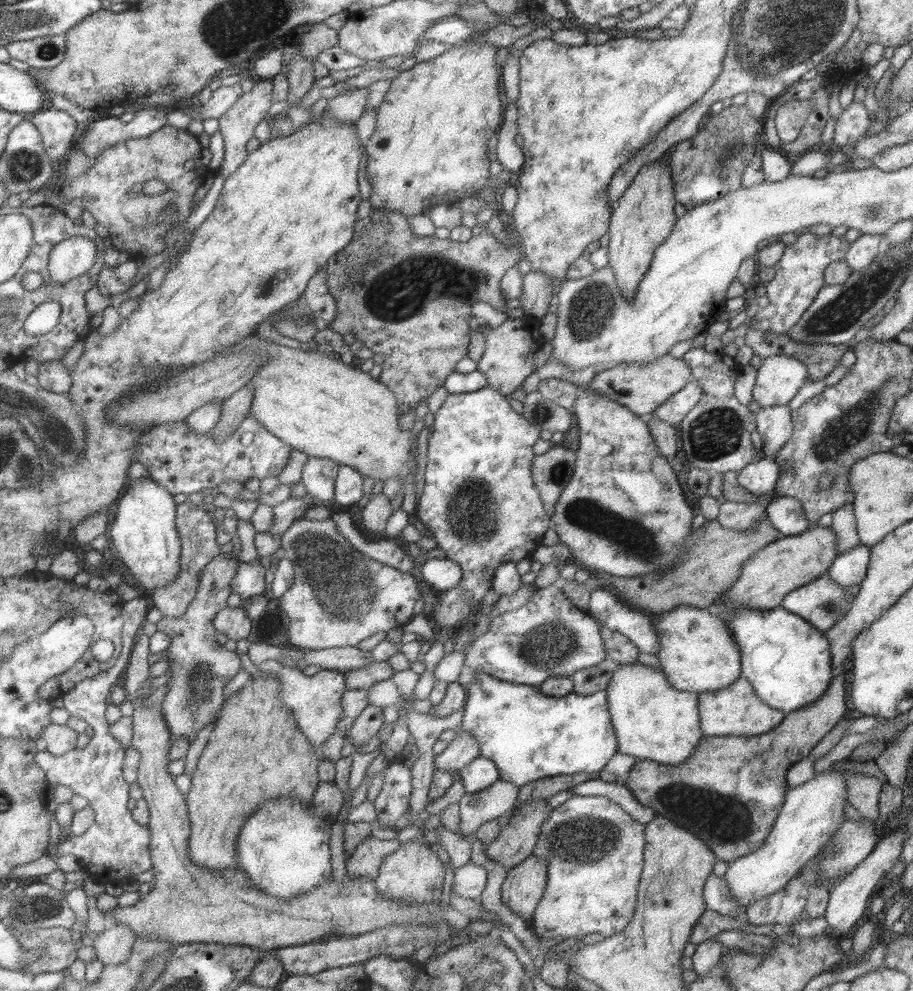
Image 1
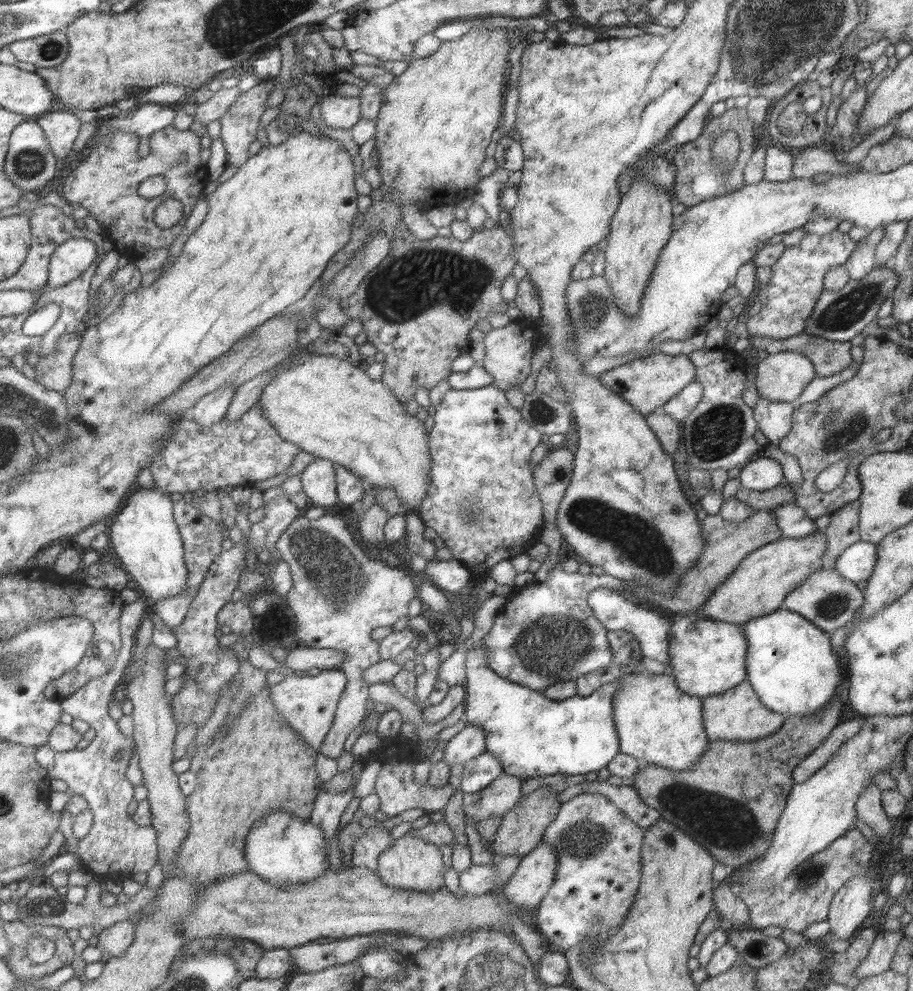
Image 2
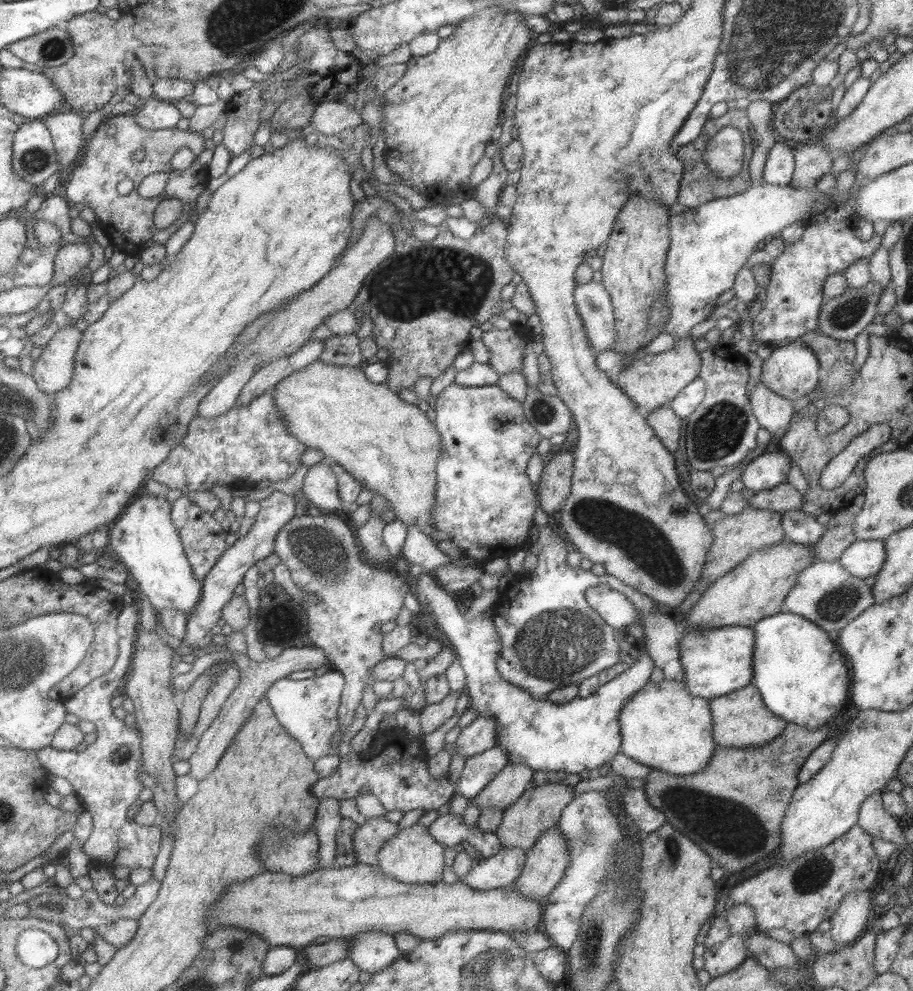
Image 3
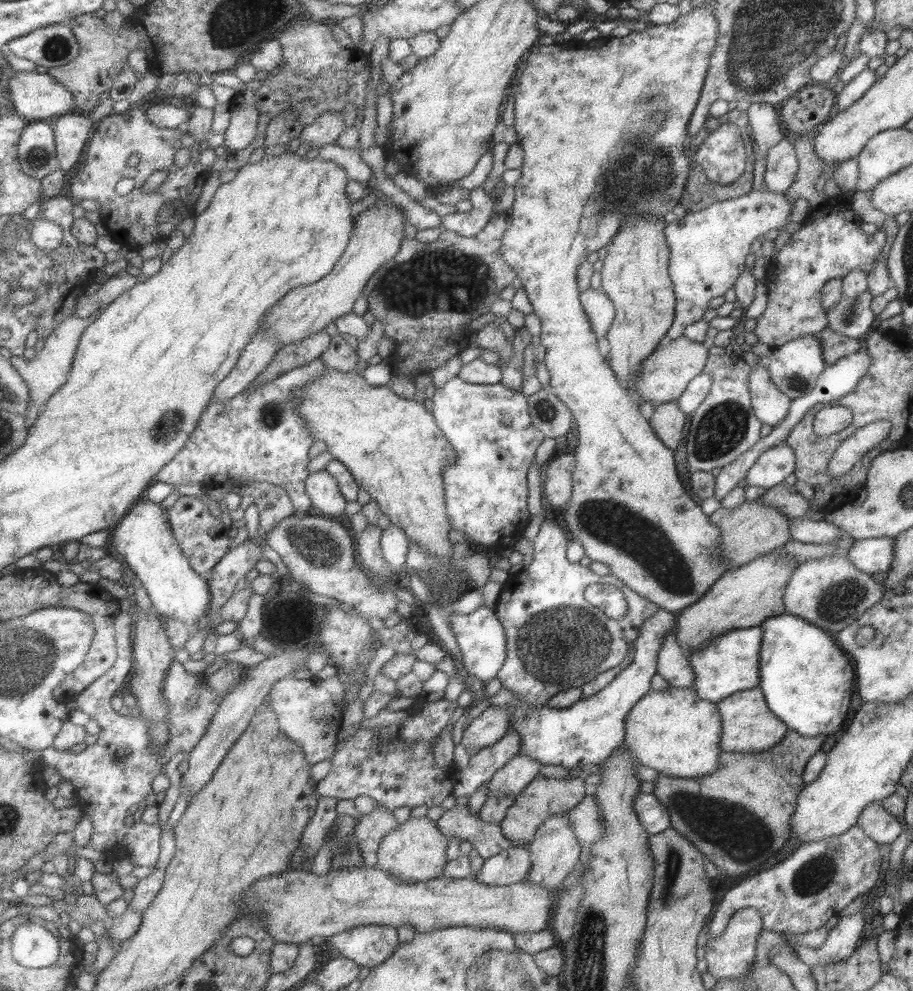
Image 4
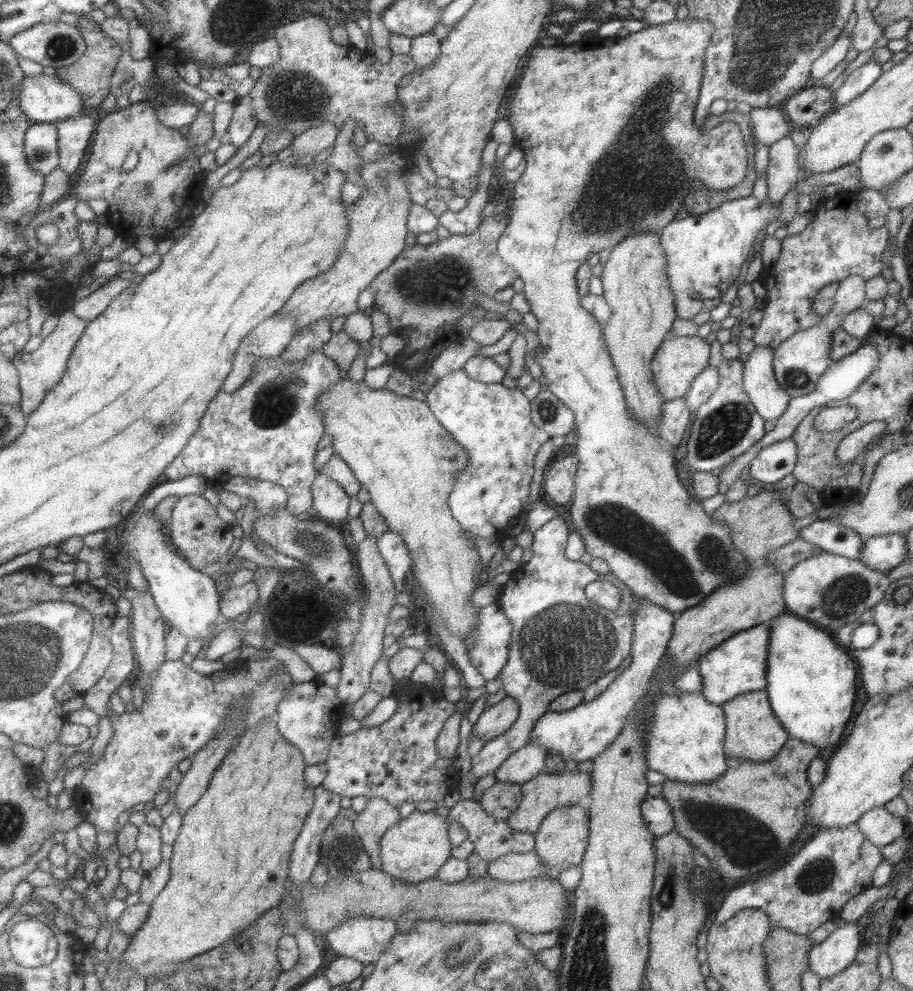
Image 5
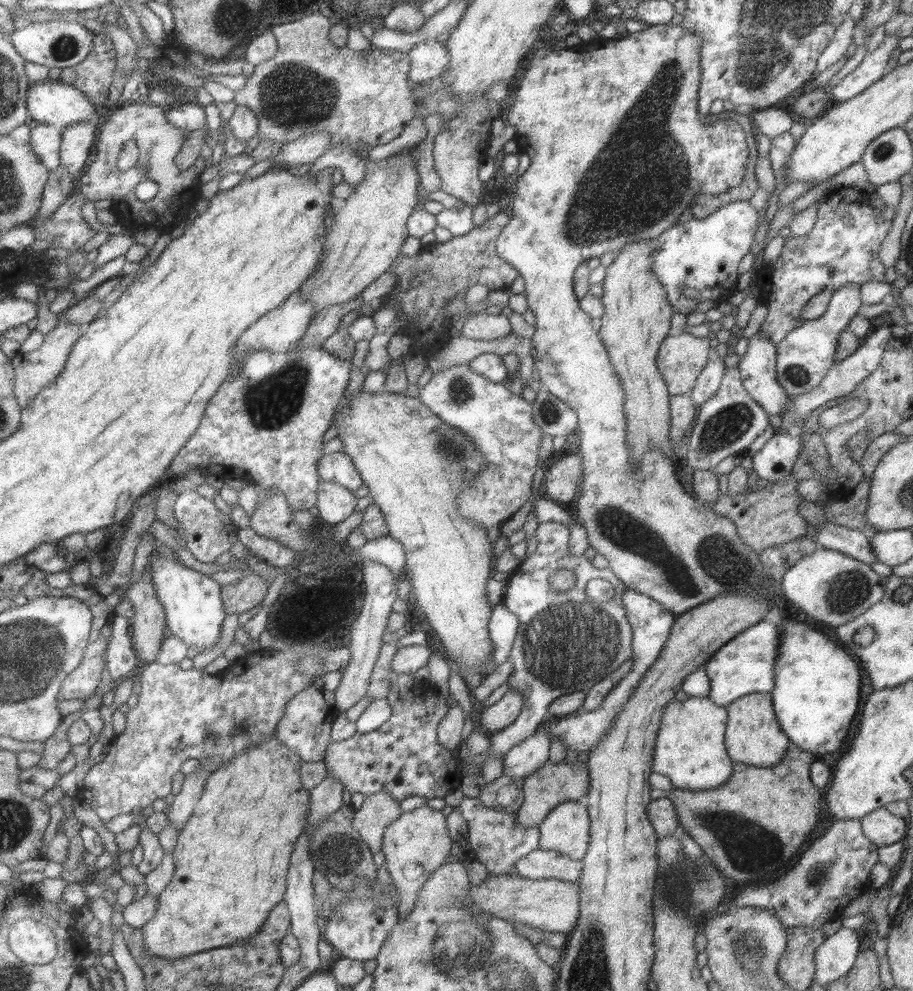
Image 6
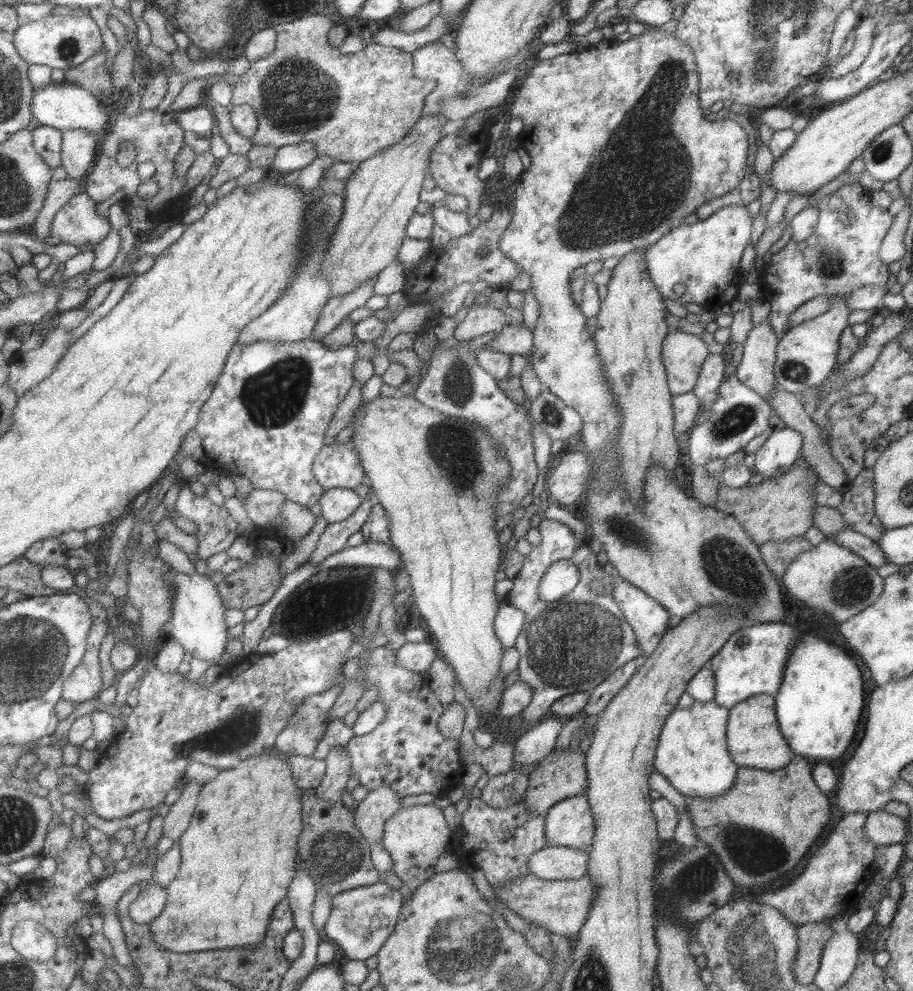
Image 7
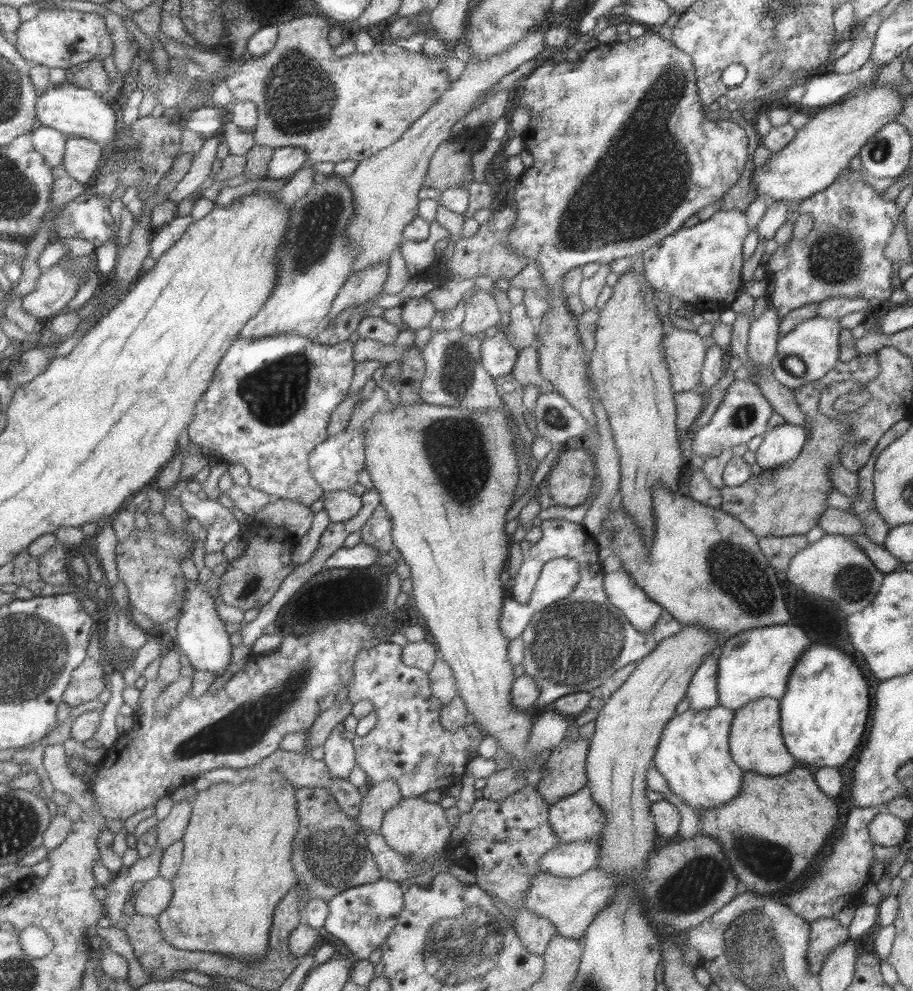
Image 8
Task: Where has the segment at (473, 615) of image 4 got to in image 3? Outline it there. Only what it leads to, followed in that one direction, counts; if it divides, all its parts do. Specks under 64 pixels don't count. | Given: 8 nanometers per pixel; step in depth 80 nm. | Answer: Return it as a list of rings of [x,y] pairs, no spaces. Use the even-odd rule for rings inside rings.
[[[422,572],[417,580],[417,588],[414,596],[423,600],[429,605],[436,627],[442,632],[449,641],[449,647],[453,654],[458,658],[459,664],[464,670],[466,676],[466,688],[469,699],[468,709],[475,711],[476,717],[489,717],[495,719],[495,740],[494,745],[500,746],[507,757],[506,764],[524,764],[530,768],[532,772],[537,770],[547,770],[549,772],[563,772],[569,774],[577,774],[583,770],[590,770],[594,774],[596,768],[603,766],[619,752],[620,747],[620,727],[619,712],[625,701],[634,695],[639,688],[649,681],[649,674],[653,668],[653,664],[658,666],[665,679],[682,681],[684,672],[679,664],[679,642],[681,642],[682,631],[679,631],[680,623],[677,615],[667,614],[660,615],[658,612],[651,614],[639,614],[635,608],[628,602],[622,593],[615,591],[604,583],[599,583],[595,587],[590,587],[584,592],[584,598],[587,605],[603,619],[603,621],[613,629],[621,629],[629,627],[633,621],[641,619],[643,637],[639,642],[639,657],[625,672],[619,674],[617,678],[602,684],[594,693],[585,698],[573,697],[569,702],[557,704],[548,701],[543,697],[532,697],[525,690],[516,690],[507,681],[504,681],[497,672],[495,662],[499,660],[500,642],[499,637],[495,633],[495,625],[493,625],[492,616],[483,615],[483,612],[475,616],[473,620],[466,621],[461,616],[461,611],[457,609],[457,604],[453,600],[452,594],[446,593],[437,585],[437,579],[431,574]]]

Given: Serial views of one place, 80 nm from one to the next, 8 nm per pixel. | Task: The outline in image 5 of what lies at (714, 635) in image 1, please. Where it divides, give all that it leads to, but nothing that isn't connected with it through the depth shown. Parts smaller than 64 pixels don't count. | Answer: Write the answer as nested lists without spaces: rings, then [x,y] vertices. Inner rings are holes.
[[[757,624],[747,630],[733,634],[723,640],[694,663],[702,678],[700,693],[703,698],[714,705],[722,705],[738,694],[764,690],[766,685],[767,644],[769,644],[769,627]]]

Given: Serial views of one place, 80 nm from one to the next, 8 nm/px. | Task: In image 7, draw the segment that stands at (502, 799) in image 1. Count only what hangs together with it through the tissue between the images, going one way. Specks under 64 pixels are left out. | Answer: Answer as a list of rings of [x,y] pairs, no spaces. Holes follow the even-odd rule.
[[[545,716],[531,729],[517,736],[513,742],[512,762],[526,765],[543,760],[553,750],[555,737],[559,735],[561,728],[558,716]]]

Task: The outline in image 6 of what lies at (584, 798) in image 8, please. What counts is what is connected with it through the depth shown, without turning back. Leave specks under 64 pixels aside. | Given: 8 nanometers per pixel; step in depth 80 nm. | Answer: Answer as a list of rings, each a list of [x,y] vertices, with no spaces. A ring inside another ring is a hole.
[[[577,800],[562,802],[539,823],[538,848],[581,861],[588,847],[589,823],[585,805]]]

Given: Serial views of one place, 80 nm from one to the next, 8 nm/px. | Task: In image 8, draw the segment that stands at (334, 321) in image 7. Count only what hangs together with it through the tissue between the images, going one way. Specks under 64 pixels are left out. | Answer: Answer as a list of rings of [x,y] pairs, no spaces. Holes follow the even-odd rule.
[[[382,260],[374,266],[368,266],[363,270],[358,270],[354,276],[345,280],[342,288],[338,290],[329,312],[322,320],[321,325],[329,324],[335,320],[343,310],[355,308],[360,304],[373,299],[379,292],[382,292],[382,282],[387,276],[388,261]]]

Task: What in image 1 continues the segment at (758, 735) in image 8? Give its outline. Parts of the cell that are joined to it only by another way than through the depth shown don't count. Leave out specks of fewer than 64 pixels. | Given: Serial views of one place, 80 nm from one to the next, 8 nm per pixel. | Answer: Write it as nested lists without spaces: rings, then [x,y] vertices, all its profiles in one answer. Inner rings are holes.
[[[737,677],[729,685],[717,690],[702,692],[697,695],[699,727],[705,736],[726,737],[763,734],[779,726],[784,714],[765,704],[752,689],[746,678]]]

